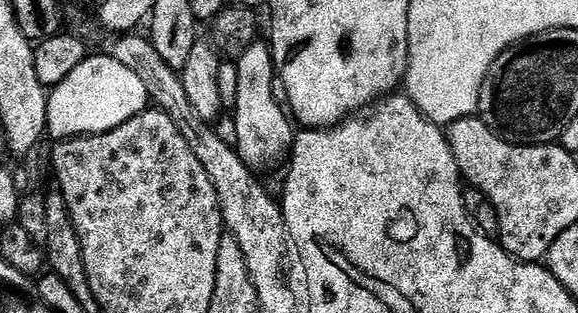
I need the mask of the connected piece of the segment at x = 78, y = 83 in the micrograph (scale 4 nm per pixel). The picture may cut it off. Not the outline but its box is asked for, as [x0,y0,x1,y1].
[47,54,148,141]

